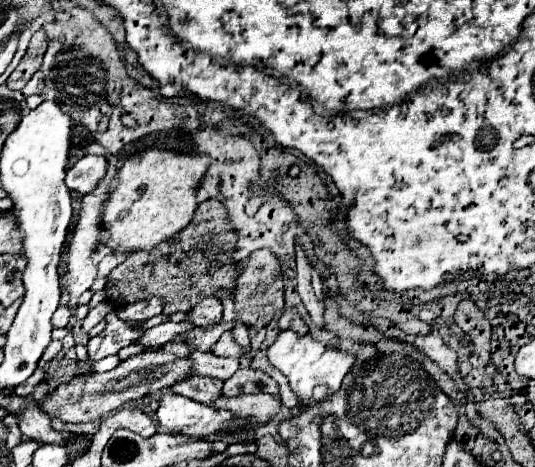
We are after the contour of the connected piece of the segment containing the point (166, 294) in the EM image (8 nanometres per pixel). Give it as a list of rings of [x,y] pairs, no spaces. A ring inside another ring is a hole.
[[[219,200],[201,202],[189,226],[179,234],[179,238],[165,240],[149,252],[133,252],[125,262],[113,268],[105,284],[105,302],[119,310],[133,302],[157,296],[163,298],[163,314],[173,314],[187,312],[199,302],[199,298],[213,296],[217,288],[233,290],[239,270],[231,260],[231,254],[237,238],[227,220],[225,206]]]

